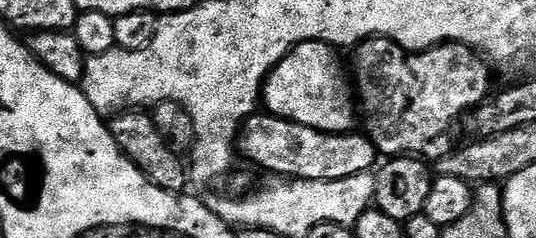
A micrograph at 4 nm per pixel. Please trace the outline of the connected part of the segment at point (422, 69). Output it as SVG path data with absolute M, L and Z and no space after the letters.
M374 36L371 40L363 40L356 45L352 56L352 68L350 64L350 76L354 81L354 96L358 101L358 112L362 117L362 124L364 120L363 131L366 133L372 145L375 146L377 153L384 158L395 158L398 156L415 156L423 158L428 162L435 162L446 158L446 154L450 154L454 150L454 143L452 144L452 131L456 128L456 123L460 119L467 117L469 113L480 107L485 100L489 99L492 88L492 72L489 61L485 59L481 53L474 48L467 48L465 44L438 44L434 48L428 48L425 52L408 52L405 48L399 48L393 40L385 40L383 36Z

